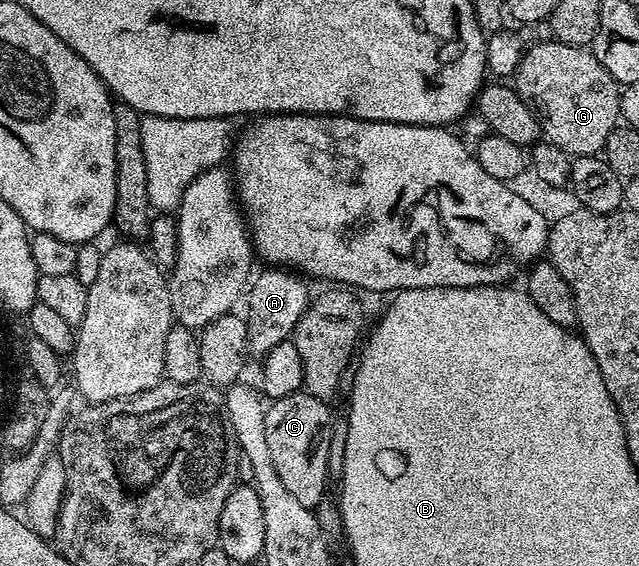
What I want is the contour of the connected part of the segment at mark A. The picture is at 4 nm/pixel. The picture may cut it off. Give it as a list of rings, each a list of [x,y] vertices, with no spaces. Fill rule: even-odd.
[[[289,269],[265,270],[269,271],[263,272],[258,279],[256,276],[247,287],[247,341],[250,352],[257,357],[263,357],[268,351],[275,349],[275,345],[286,342],[292,336],[299,317],[303,317],[311,302],[310,284],[300,274]]]

